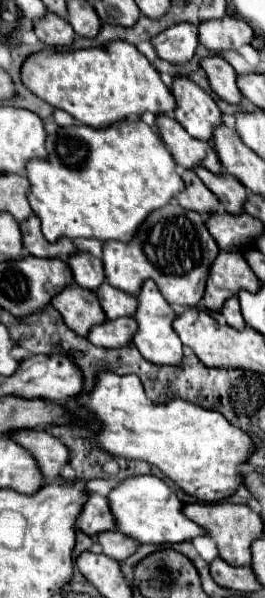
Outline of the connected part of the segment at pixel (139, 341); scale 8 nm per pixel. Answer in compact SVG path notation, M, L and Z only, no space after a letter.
M147 279L141 285L141 289L135 297L137 297L137 311L135 311L133 317L137 321L137 333L133 335L133 345L139 349L139 353L147 361L151 361L155 365L177 365L177 363L181 363L183 345L179 341L179 335L171 327L171 323L175 319L175 313L169 307L169 303L159 295L157 285L151 279Z

